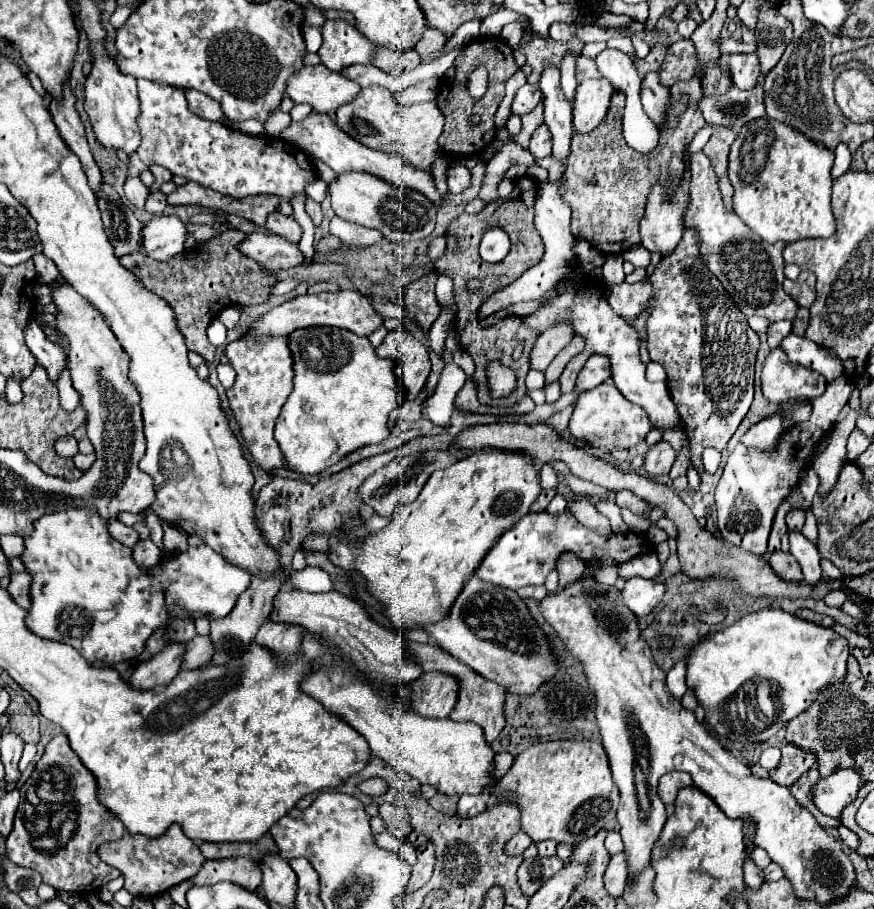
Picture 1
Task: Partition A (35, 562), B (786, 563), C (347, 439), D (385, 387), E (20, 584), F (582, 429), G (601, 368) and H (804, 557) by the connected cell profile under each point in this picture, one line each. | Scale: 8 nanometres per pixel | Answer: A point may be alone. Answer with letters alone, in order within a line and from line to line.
A
B
C D
E
F
G
H

